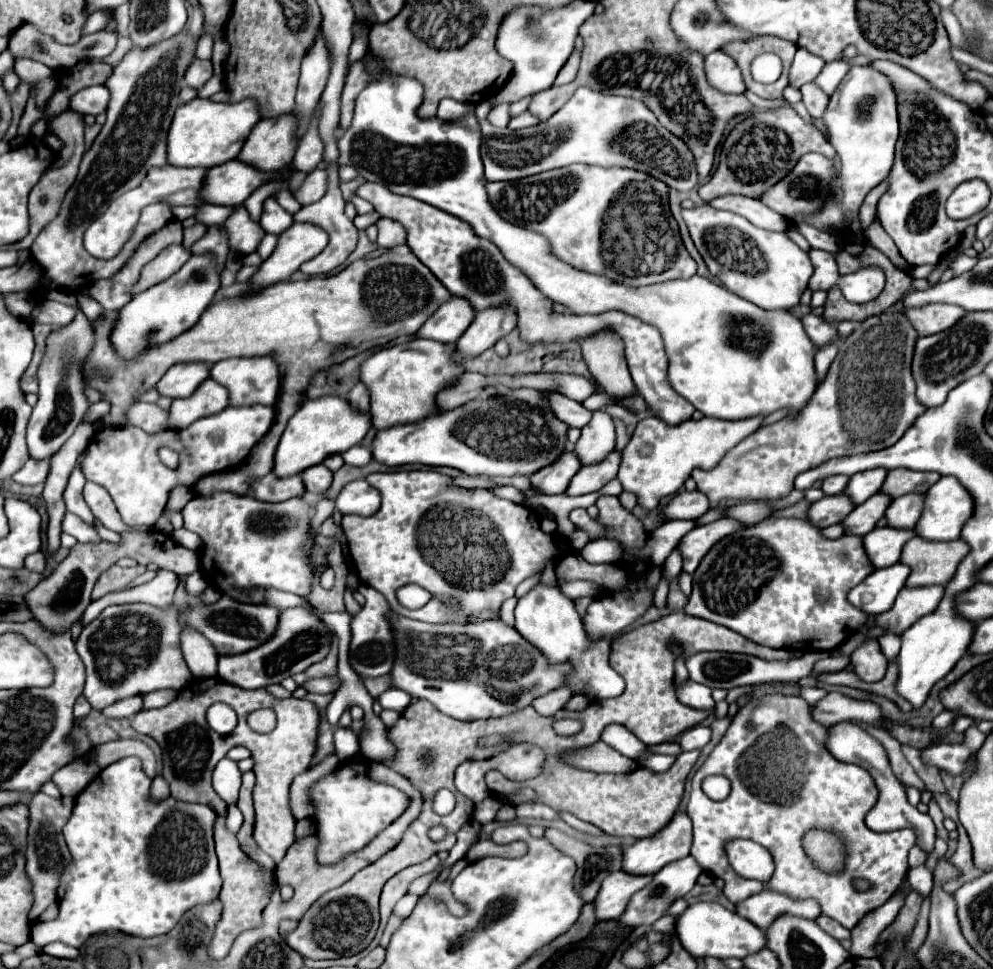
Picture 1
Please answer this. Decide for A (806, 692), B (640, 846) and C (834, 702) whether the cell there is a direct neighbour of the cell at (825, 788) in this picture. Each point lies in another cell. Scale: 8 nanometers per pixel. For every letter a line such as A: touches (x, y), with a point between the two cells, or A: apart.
A: touches (805, 700)
B: touches (692, 828)
C: touches (816, 719)

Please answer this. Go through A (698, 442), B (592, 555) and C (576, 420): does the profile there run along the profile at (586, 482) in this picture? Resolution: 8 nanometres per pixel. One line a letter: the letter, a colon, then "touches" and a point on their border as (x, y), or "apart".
A: touches (619, 464)
B: apart
C: apart

